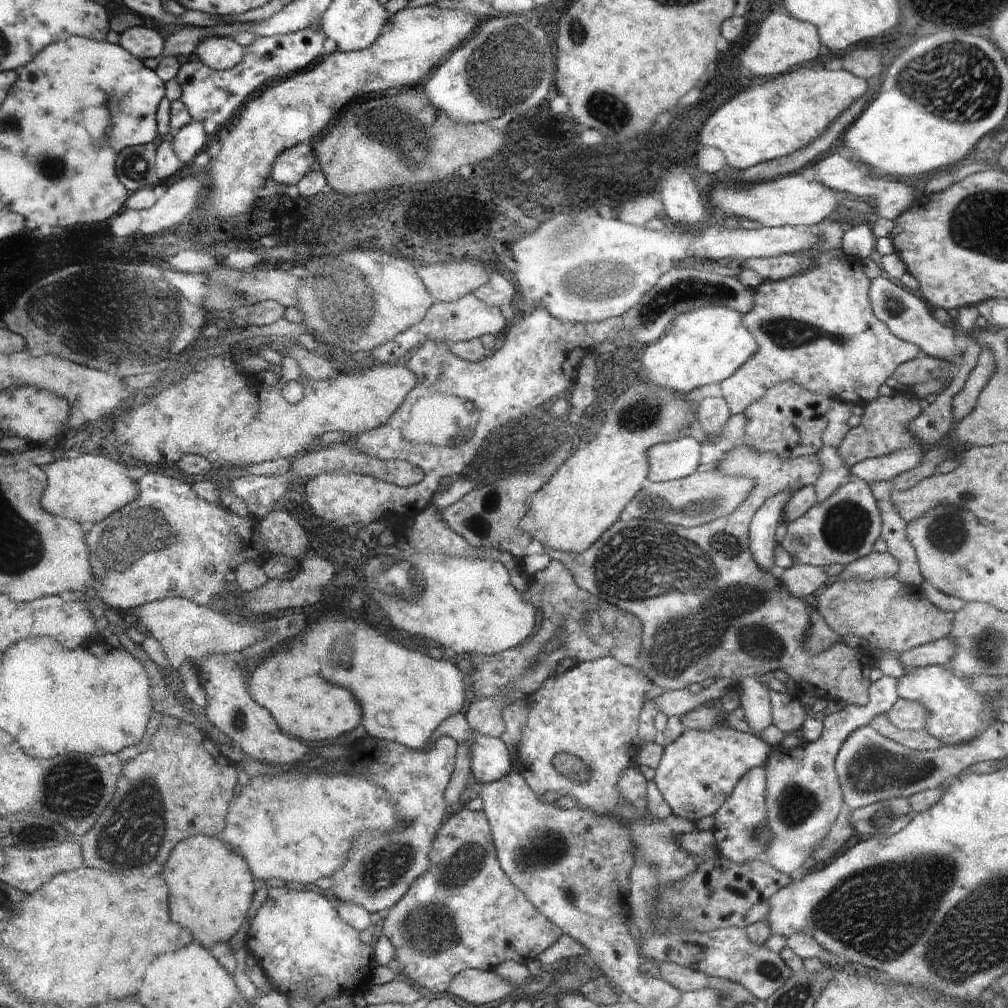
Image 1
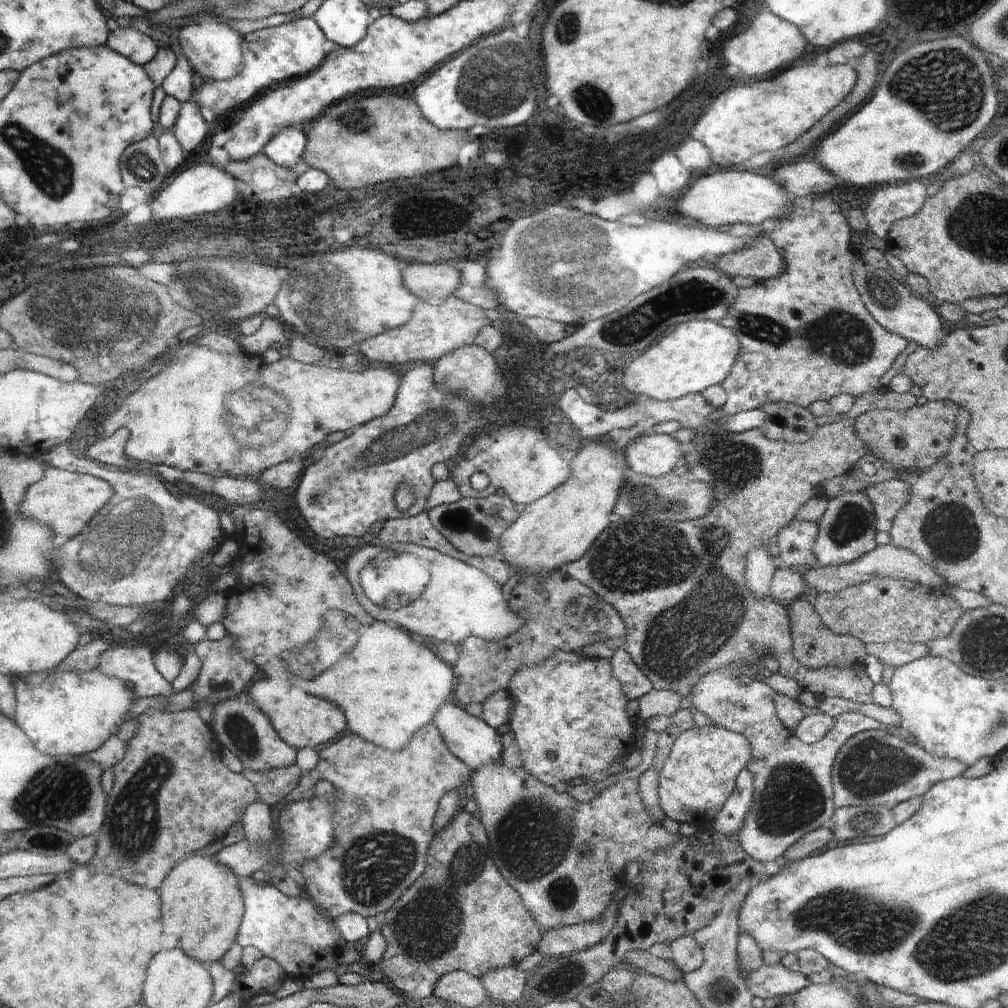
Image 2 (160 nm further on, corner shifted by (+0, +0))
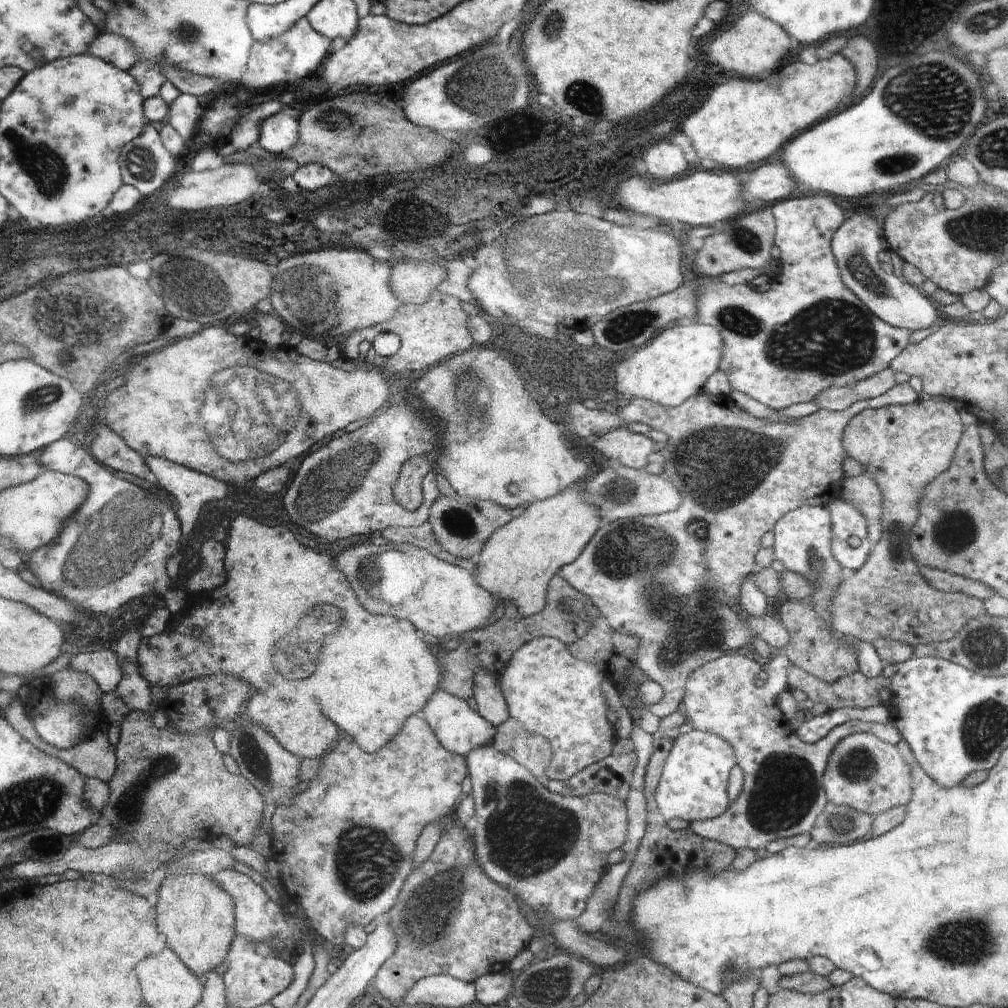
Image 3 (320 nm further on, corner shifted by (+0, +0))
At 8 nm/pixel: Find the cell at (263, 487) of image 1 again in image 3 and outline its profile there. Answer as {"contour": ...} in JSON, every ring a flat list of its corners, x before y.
{"contour":[[149,456,146,460,154,474,160,479,160,487,165,489,177,502,178,518,181,518,182,521,184,539,194,532,193,524,198,517,196,510,206,502,222,500,228,494,228,484,215,479,210,474,199,473,162,457]]}

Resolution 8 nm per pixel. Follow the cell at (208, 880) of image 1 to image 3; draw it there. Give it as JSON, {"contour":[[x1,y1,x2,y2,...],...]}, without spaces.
{"contour":[[202,873,166,876,162,882,158,914,162,934,170,938,170,950,174,950,195,975,212,973,227,960,236,920,233,898,212,877]]}

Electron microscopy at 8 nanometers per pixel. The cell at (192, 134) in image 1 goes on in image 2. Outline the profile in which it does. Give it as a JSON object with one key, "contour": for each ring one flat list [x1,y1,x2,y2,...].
{"contour":[[190,99,181,104,180,112,173,123,174,136,186,154,192,152,208,132,208,123,200,114,200,107]]}

